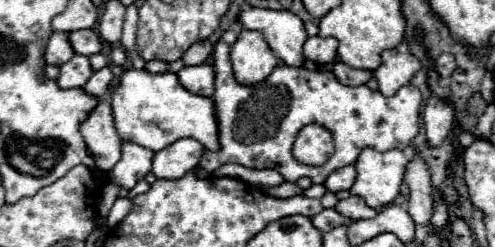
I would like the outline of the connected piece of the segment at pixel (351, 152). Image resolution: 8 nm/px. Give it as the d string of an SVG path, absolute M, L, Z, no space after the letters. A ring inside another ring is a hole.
M219 41L213 51L215 93L211 99L217 109L221 151L205 151L199 165L209 173L225 163L237 163L247 169L275 169L285 177L285 181L291 183L295 183L299 177L309 177L313 183L325 183L331 171L355 163L365 147L373 147L377 151L405 149L419 131L422 97L419 89L413 85L405 85L395 95L385 97L365 85L341 85L331 71L309 71L285 65L281 65L281 79L267 79L267 83L263 81L253 87L239 85L231 71L229 53L231 45L225 41ZM251 95L253 101L247 101ZM311 123L317 123L333 133L335 151L329 161L319 167L299 163L293 155L297 133Z

